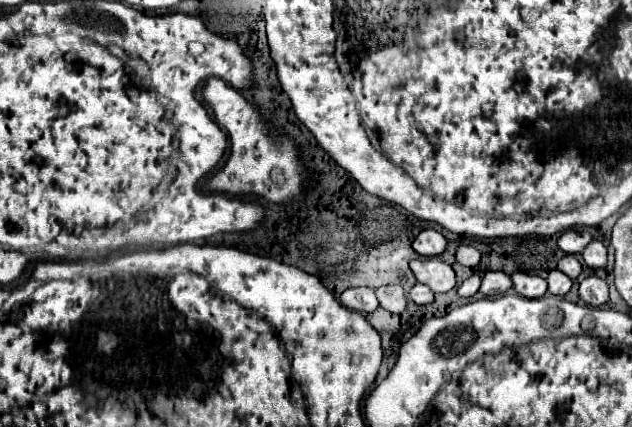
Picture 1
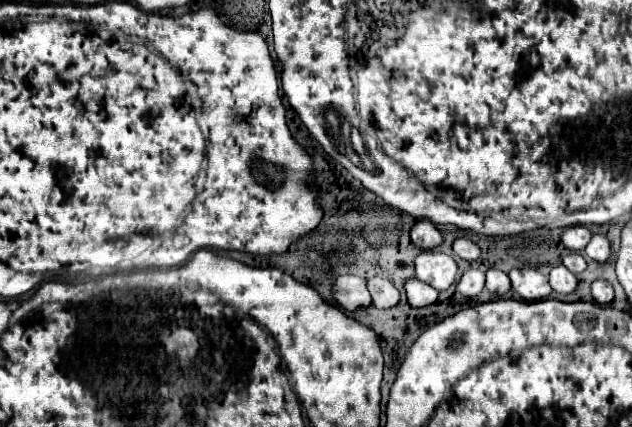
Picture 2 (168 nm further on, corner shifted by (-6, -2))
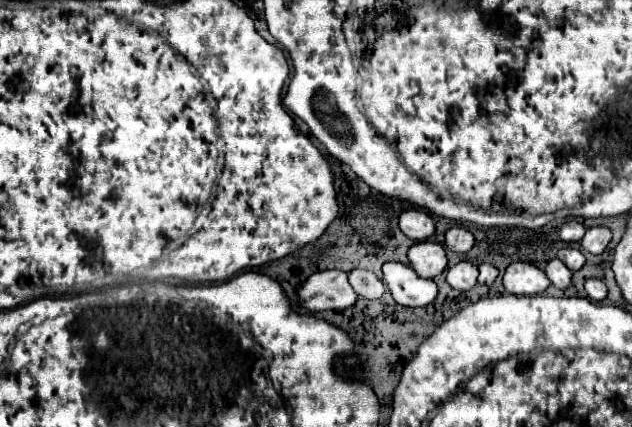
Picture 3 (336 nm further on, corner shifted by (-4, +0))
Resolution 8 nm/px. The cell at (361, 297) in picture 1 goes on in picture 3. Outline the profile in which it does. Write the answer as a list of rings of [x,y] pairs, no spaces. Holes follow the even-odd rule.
[[[318,271],[298,291],[300,305],[306,311],[318,313],[326,309],[346,309],[358,299],[356,291],[348,283],[348,273],[344,271]]]

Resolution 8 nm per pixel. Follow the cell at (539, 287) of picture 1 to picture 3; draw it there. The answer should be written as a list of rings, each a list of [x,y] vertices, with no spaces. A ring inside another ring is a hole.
[[[512,263],[504,273],[504,287],[508,293],[514,295],[540,295],[550,281],[546,279],[544,271],[530,263]]]

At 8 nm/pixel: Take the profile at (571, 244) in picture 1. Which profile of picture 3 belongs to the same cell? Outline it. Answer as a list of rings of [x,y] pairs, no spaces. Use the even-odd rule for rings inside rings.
[[[570,219],[570,221],[566,221],[566,223],[562,225],[562,229],[560,229],[560,239],[566,241],[566,243],[578,243],[578,241],[582,241],[584,233],[586,233],[586,227],[584,227],[580,221]]]

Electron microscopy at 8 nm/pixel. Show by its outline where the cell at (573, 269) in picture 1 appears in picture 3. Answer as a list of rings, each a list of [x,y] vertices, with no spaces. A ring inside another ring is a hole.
[[[564,247],[558,251],[558,259],[562,259],[562,263],[566,267],[570,267],[570,271],[578,271],[582,269],[582,265],[586,263],[586,257],[582,251],[578,249],[572,249],[572,247]]]

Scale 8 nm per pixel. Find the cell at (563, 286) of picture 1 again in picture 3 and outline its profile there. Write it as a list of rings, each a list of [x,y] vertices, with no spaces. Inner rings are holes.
[[[552,259],[546,265],[546,275],[552,281],[552,285],[556,285],[562,291],[570,285],[570,279],[572,279],[572,271],[560,259]]]

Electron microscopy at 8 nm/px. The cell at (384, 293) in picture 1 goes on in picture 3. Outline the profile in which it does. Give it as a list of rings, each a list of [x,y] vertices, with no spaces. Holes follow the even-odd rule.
[[[354,269],[350,275],[350,285],[354,287],[354,291],[364,297],[364,299],[380,299],[386,291],[384,283],[372,273],[372,271],[364,271],[364,269]]]

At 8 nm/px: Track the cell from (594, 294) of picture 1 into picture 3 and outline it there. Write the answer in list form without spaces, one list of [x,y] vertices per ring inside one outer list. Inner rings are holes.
[[[588,279],[586,281],[586,293],[592,301],[602,301],[606,297],[606,285],[600,279]]]

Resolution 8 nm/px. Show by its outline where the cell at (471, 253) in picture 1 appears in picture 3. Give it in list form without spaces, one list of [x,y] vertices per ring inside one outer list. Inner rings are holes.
[[[452,227],[446,231],[446,247],[456,253],[468,253],[474,247],[474,235],[464,227]]]

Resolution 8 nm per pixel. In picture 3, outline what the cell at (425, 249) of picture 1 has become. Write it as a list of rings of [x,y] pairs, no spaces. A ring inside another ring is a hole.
[[[408,209],[400,215],[400,229],[406,237],[414,241],[424,241],[436,233],[434,219],[420,209]]]

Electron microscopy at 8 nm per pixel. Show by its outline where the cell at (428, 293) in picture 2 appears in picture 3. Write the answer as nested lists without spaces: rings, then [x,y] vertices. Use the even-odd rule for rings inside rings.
[[[384,263],[384,283],[388,285],[396,303],[406,307],[426,307],[438,295],[438,287],[432,279],[418,277],[404,263]]]

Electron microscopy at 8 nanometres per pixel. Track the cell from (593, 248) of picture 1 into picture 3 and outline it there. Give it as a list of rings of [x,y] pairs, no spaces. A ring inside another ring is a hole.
[[[592,227],[586,231],[582,239],[582,249],[592,255],[600,255],[608,247],[610,239],[612,239],[612,231],[608,227]]]

